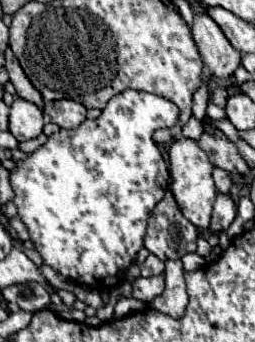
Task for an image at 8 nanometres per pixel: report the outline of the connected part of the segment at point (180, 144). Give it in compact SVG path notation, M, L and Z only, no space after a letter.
M177 139L169 149L169 175L171 175L171 193L181 209L181 213L197 227L207 227L211 219L211 209L217 197L215 183L213 183L213 163L209 161L207 153L197 145L193 139Z

